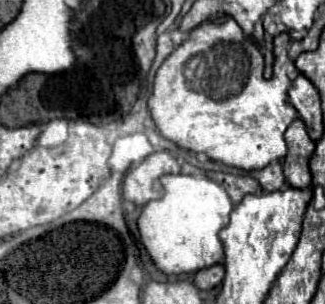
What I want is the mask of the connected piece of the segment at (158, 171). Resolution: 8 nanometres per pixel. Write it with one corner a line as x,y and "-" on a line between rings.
169,151
151,153
141,165
129,169
123,179
123,199
133,205
145,205
153,199
153,183
167,173
179,173
179,163

